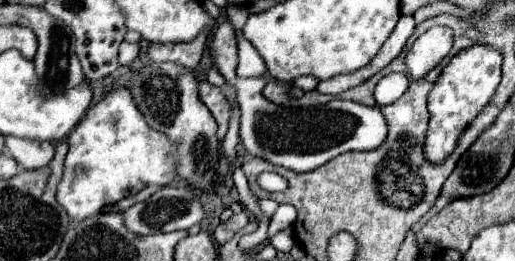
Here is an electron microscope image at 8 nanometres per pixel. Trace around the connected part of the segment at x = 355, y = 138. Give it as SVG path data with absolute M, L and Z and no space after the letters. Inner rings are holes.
M230 21L220 23L218 29L214 31L210 39L210 51L214 57L214 65L226 77L226 81L238 91L236 101L242 115L240 141L250 155L292 171L312 171L340 153L370 151L382 145L382 141L386 139L386 119L382 117L378 107L366 107L346 99L332 99L326 103L326 109L324 107L298 109L298 107L282 107L268 101L262 95L262 89L266 85L264 77L240 79L236 75L238 47L234 27Z

